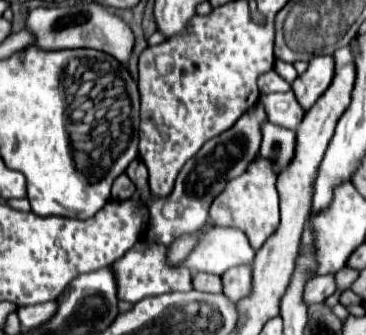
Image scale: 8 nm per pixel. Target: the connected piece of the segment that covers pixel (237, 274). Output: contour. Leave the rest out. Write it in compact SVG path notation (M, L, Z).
M250 264L230 268L228 272L222 274L222 282L224 282L224 294L230 300L240 302L244 296L250 296L252 294L252 268L250 268Z

